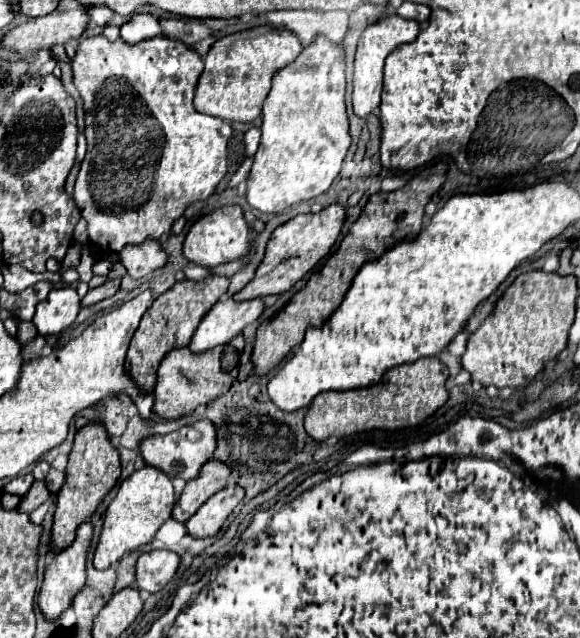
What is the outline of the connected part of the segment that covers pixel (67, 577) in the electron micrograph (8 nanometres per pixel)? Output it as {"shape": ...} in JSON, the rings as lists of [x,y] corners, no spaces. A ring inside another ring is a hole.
{"shape":[[[87,520],[77,528],[73,544],[67,546],[65,550],[61,550],[59,554],[55,554],[53,562],[47,566],[43,586],[39,590],[39,608],[47,620],[51,620],[51,622],[57,620],[71,606],[75,594],[83,588],[83,584],[85,584],[85,562],[87,562],[87,552],[91,548],[91,540],[93,540],[93,524],[91,524],[91,520]]]}

